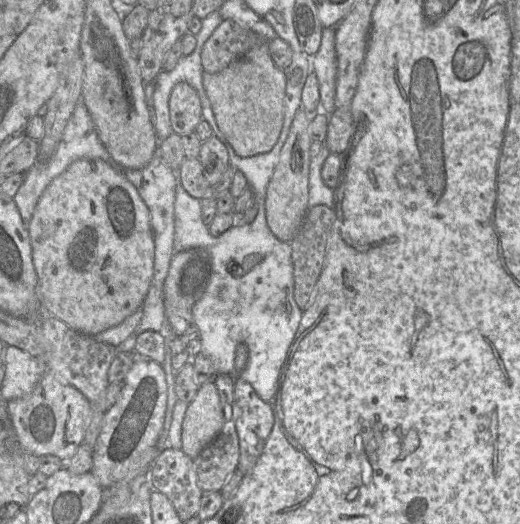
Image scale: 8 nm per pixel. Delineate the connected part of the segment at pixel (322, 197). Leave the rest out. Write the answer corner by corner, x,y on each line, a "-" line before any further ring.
324,144
320,153
311,157
309,167
309,208
317,205
326,205
335,208
335,191
325,184
321,176
324,161
329,154
330,150

